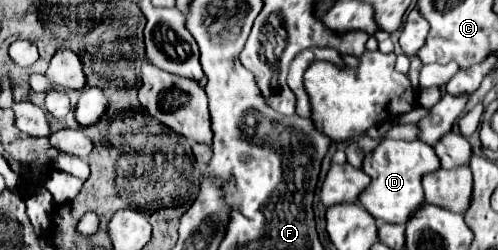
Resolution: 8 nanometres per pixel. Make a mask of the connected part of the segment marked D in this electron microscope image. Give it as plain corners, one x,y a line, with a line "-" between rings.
385,139
381,147
375,147
363,163
363,171
371,177
371,185
361,191
361,197
357,199
359,205
363,205
377,221
385,223
405,223
407,217
423,205
423,187
421,177
429,171
435,171
439,167
439,159
433,151
433,147
421,143
421,141
395,141

